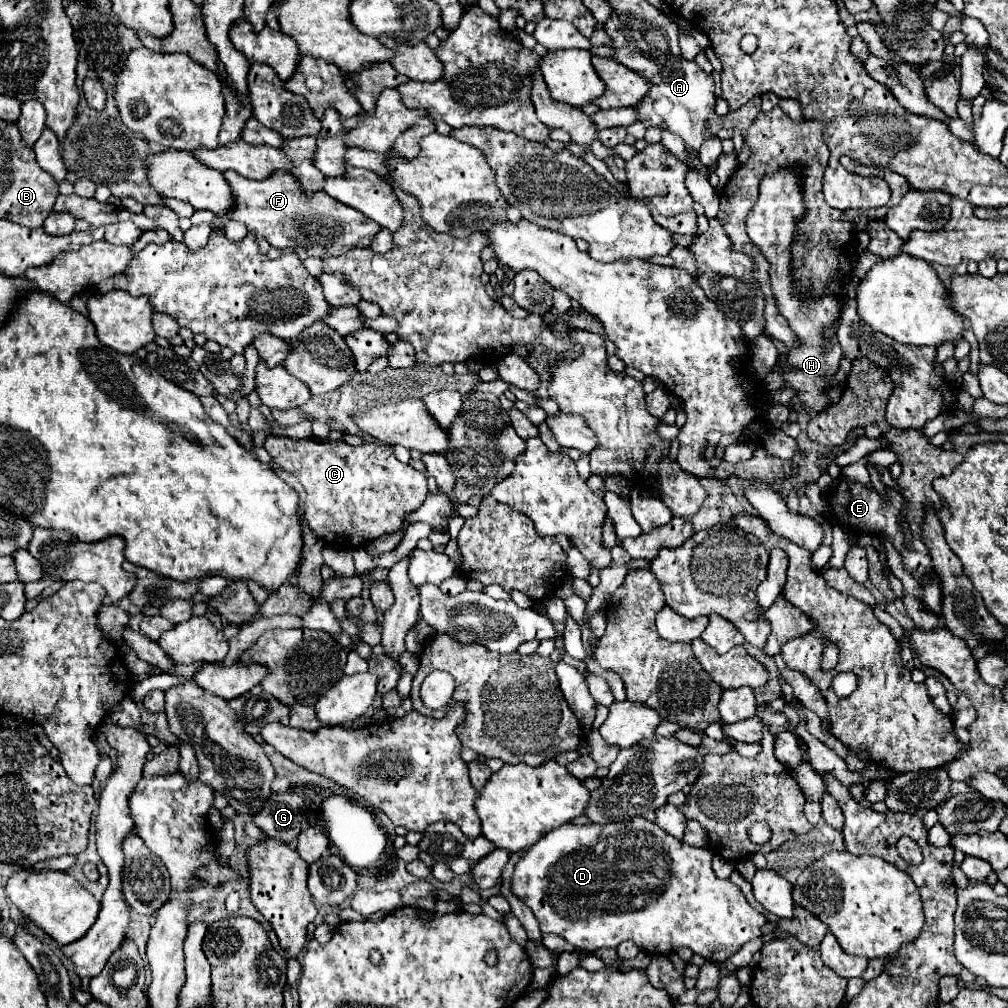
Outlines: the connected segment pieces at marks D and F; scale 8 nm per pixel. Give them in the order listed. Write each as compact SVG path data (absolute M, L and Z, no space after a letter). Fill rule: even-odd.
M633 818L631 822L617 822L617 824L587 824L587 826L575 826L575 824L565 824L559 826L551 832L547 832L535 846L531 846L525 856L515 864L513 876L511 876L511 894L517 896L523 904L527 904L531 908L531 912L535 914L539 928L543 934L555 934L565 938L571 946L575 948L583 948L583 950L597 950L597 948L617 948L621 942L625 940L633 940L641 950L649 952L649 954L673 954L677 948L687 946L693 950L693 954L699 954L701 958L709 960L709 962L725 962L731 954L735 954L743 944L747 944L751 938L761 936L761 926L767 922L753 906L749 906L749 902L745 900L743 892L729 880L719 880L711 868L711 852L707 848L695 848L689 846L673 836L669 836L667 832L663 832L655 822L647 822L645 818Z
M223 172L229 180L231 192L235 196L235 208L225 214L229 220L243 222L249 232L255 232L257 238L267 238L273 248L285 246L305 246L311 256L323 258L325 254L347 252L355 246L369 246L373 236L379 232L379 224L363 216L351 206L337 202L327 196L323 190L307 196L301 192L299 182L287 172L271 172L267 180L247 180L237 172Z

